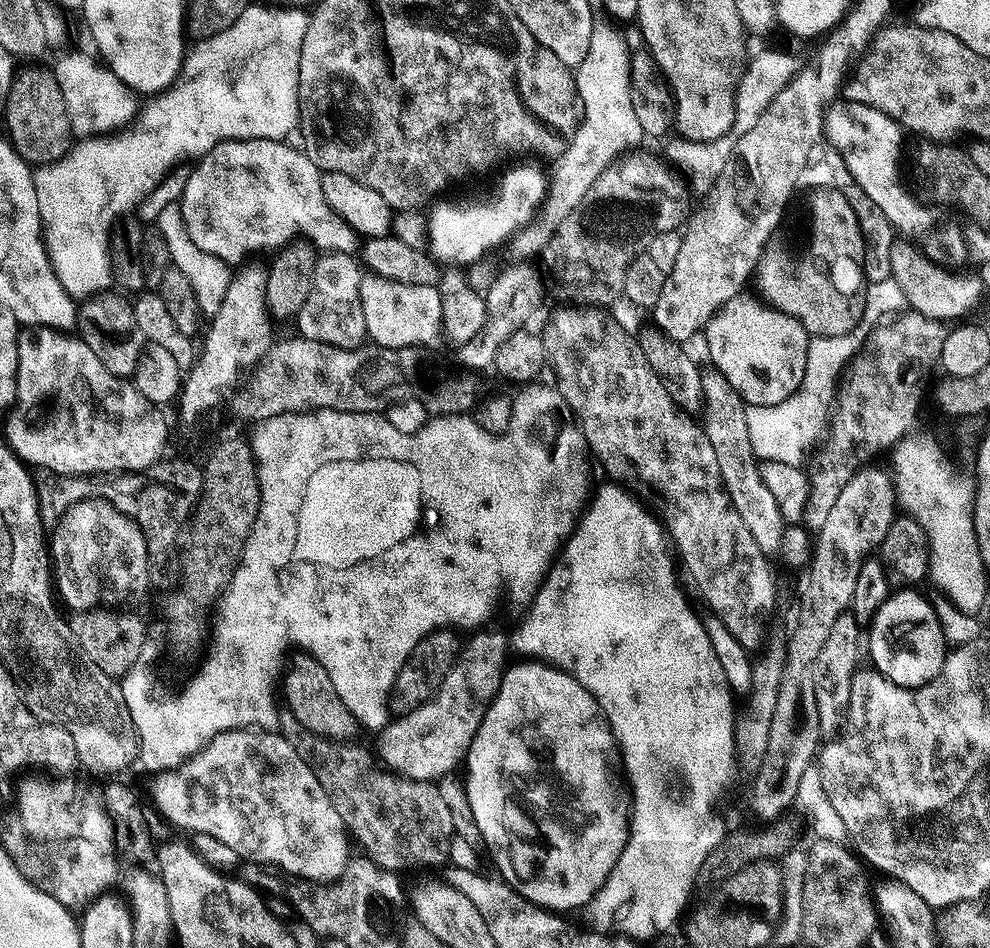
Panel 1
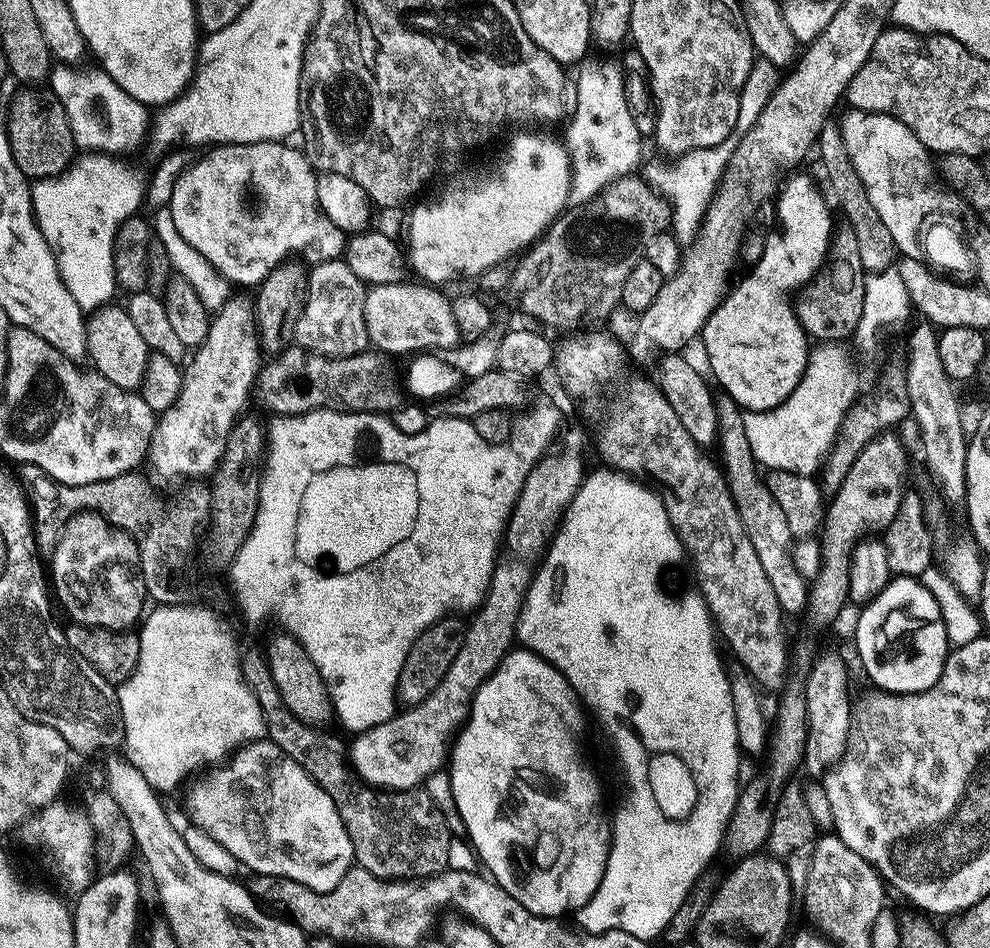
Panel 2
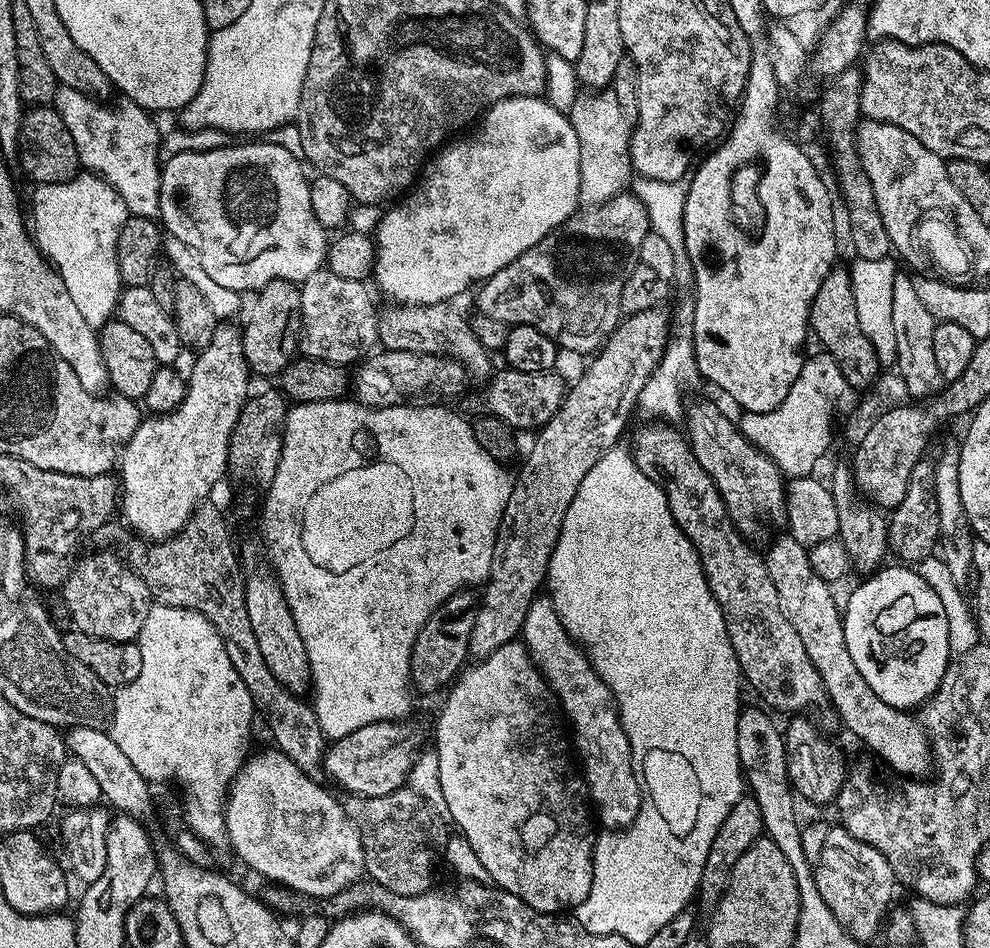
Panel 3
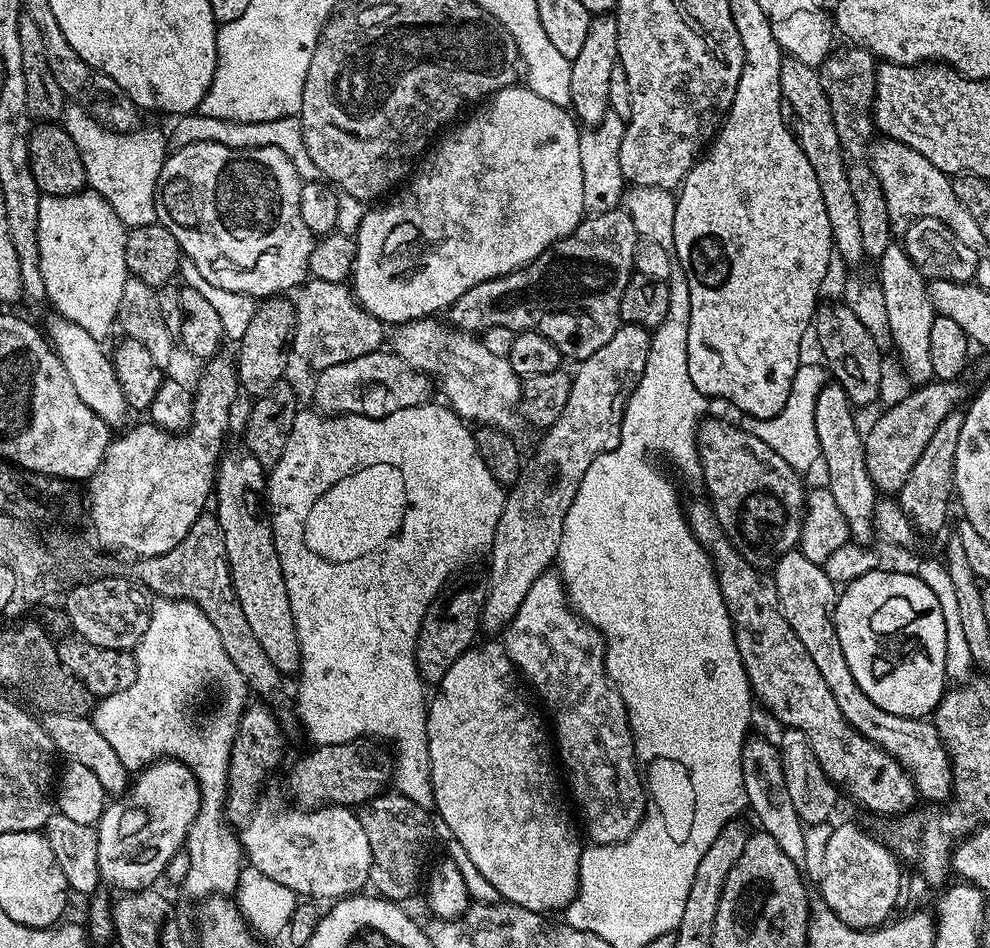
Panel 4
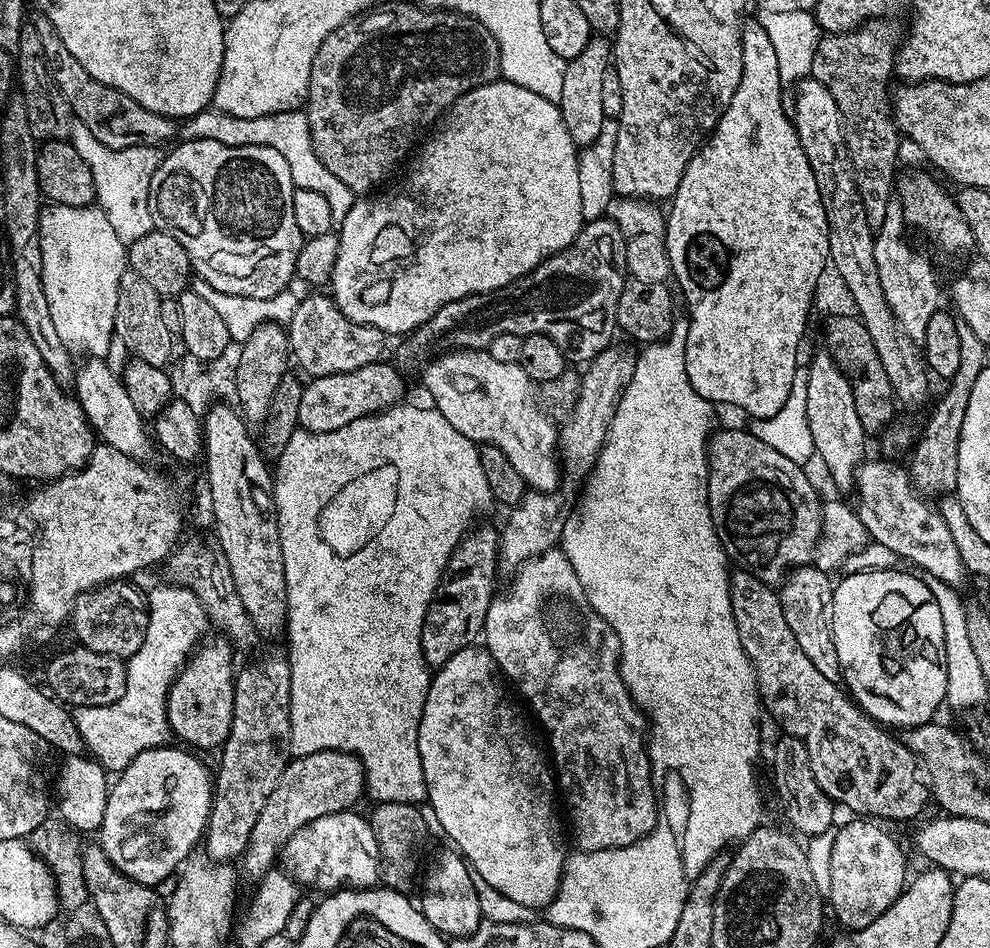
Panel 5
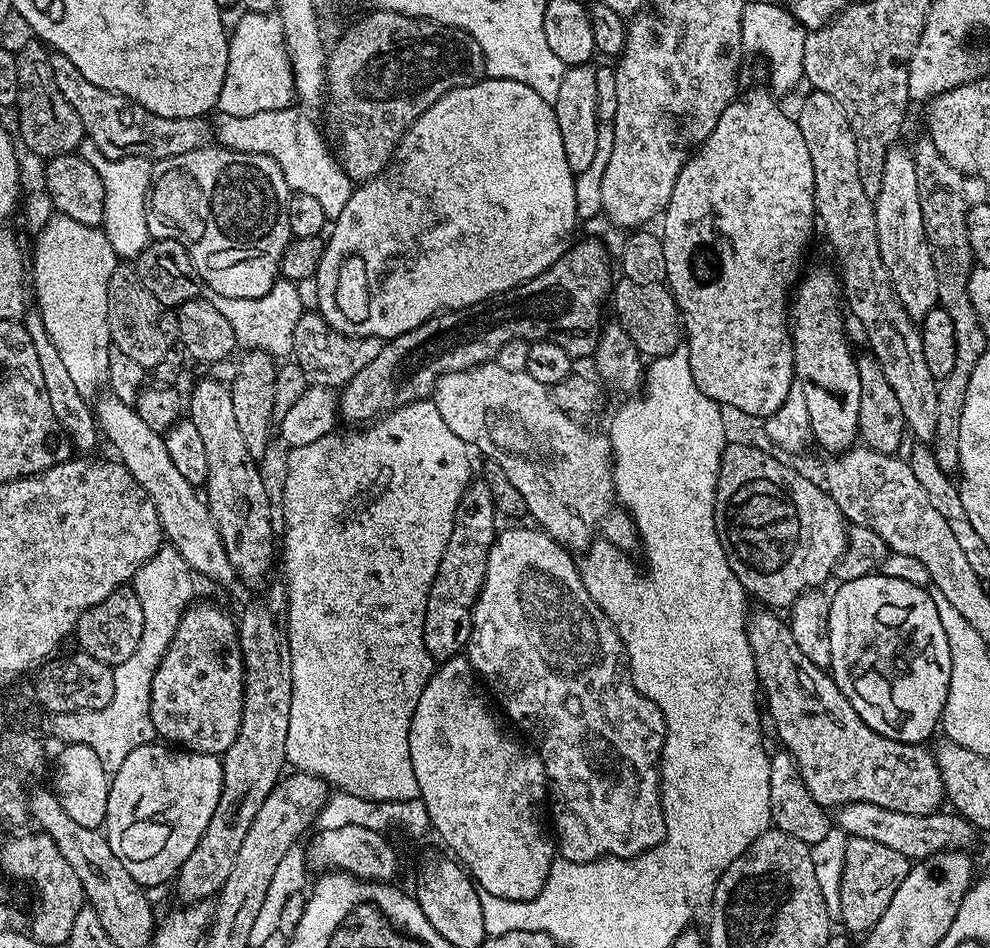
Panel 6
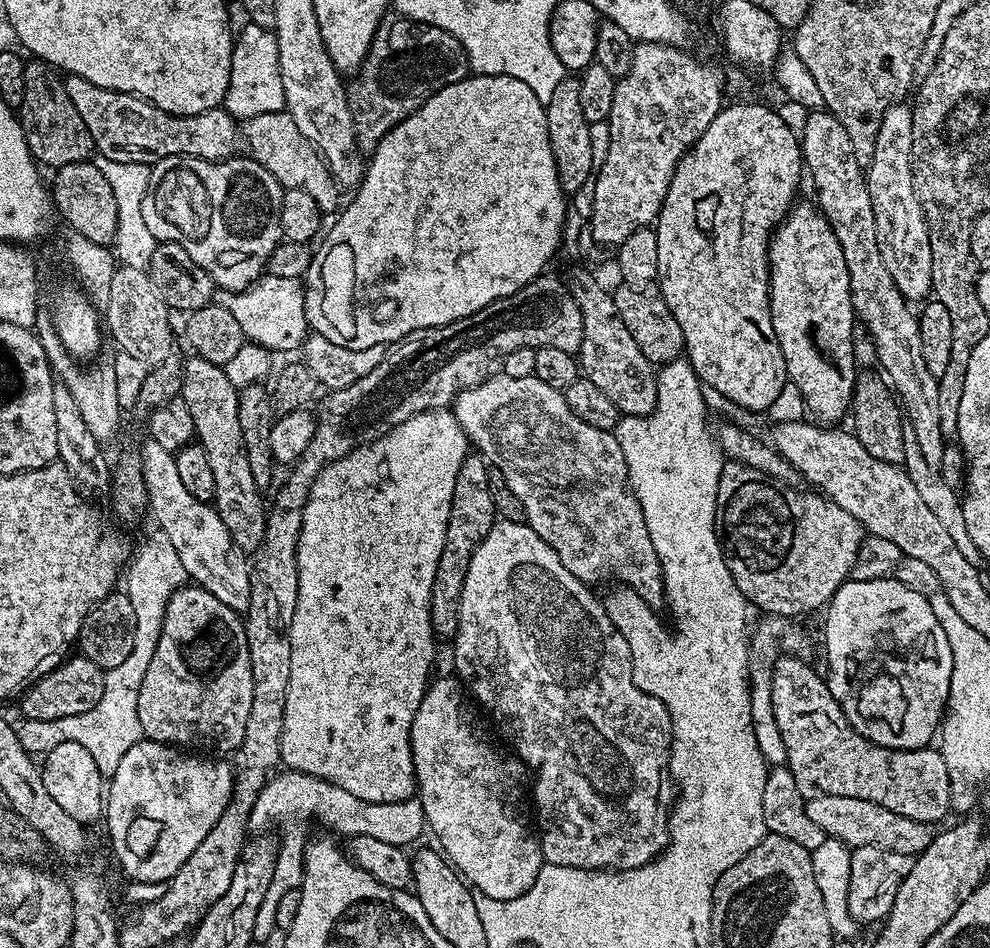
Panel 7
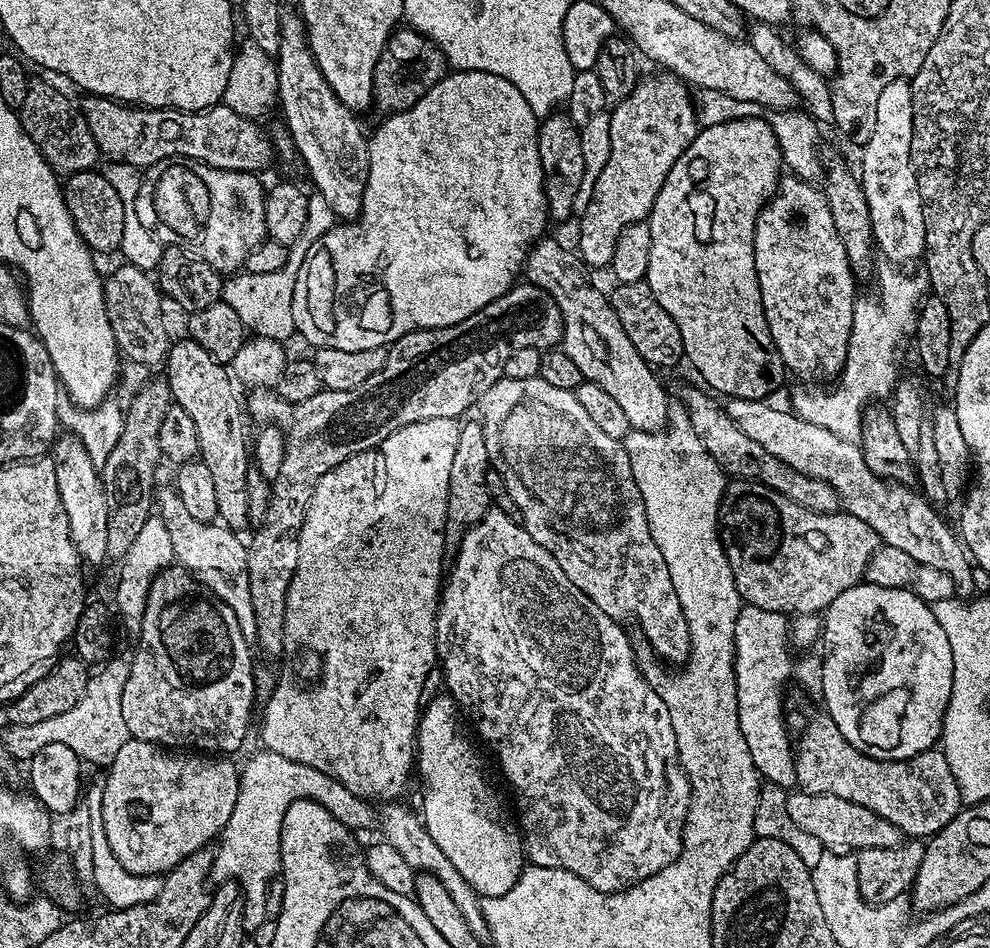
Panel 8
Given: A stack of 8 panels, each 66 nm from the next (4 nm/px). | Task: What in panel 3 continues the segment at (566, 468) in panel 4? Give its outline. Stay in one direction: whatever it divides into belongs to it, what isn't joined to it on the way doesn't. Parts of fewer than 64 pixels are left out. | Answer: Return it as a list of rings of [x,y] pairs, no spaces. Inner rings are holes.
[[[663,307],[648,310],[642,314],[624,316],[616,329],[608,335],[602,347],[591,357],[588,369],[576,380],[576,385],[567,389],[562,406],[550,422],[535,433],[536,441],[520,468],[520,476],[515,477],[510,494],[510,502],[506,502],[506,510],[502,514],[502,522],[498,526],[498,534],[494,542],[494,558],[490,566],[490,574],[483,585],[484,597],[479,597],[474,618],[474,630],[470,630],[468,643],[469,657],[481,660],[498,646],[513,643],[521,635],[524,619],[530,610],[533,600],[537,599],[539,590],[548,575],[548,563],[552,557],[554,546],[558,542],[558,534],[562,530],[562,522],[566,518],[566,510],[570,502],[574,502],[574,494],[578,494],[578,486],[582,486],[582,478],[590,474],[590,466],[602,458],[613,446],[621,443],[620,435],[624,432],[624,423],[632,416],[632,408],[639,405],[642,386],[654,374],[656,364],[664,356],[670,335],[670,316],[664,313]]]

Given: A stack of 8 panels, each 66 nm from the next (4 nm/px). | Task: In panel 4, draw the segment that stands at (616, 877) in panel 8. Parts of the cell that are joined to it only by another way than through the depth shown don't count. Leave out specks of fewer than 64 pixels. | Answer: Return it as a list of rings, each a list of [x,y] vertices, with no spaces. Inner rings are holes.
[[[555,571],[545,572],[536,579],[534,586],[530,586],[530,594],[526,594],[522,606],[518,606],[518,614],[514,614],[514,618],[502,633],[502,643],[517,672],[527,681],[530,688],[532,683],[533,690],[540,695],[539,703],[546,712],[548,707],[547,715],[554,729],[554,748],[562,768],[564,763],[564,768],[568,771],[566,784],[570,789],[571,799],[580,803],[579,819],[587,839],[593,844],[617,844],[630,838],[636,827],[645,823],[644,807],[647,809],[650,801],[641,769],[636,762],[628,711],[618,690],[612,687],[606,674],[604,636],[593,624],[585,624],[576,615],[568,602],[564,584]]]

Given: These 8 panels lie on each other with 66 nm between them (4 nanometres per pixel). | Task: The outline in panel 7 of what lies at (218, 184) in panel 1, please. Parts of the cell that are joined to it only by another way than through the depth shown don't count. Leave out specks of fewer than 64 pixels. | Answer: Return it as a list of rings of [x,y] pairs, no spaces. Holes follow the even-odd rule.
[[[244,154],[226,160],[203,160],[193,156],[171,156],[151,165],[149,185],[142,198],[142,217],[157,242],[181,244],[210,274],[213,285],[226,292],[240,292],[260,279],[268,258],[282,243],[280,197],[282,189],[272,174],[258,161]]]

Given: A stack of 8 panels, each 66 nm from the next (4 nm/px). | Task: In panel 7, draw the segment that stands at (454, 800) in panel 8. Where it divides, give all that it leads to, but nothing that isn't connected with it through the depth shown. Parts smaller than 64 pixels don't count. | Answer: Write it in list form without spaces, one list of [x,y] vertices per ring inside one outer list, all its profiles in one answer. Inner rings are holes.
[[[452,674],[438,676],[425,690],[410,726],[416,792],[425,812],[427,827],[436,835],[435,843],[442,849],[452,867],[479,895],[495,900],[518,898],[526,894],[530,886],[534,886],[534,878],[538,878],[538,870],[545,864],[537,833],[534,828],[532,832],[524,817],[524,808],[520,805],[526,800],[525,766],[515,755],[503,756],[476,729],[472,712],[468,709],[469,701],[463,683]]]

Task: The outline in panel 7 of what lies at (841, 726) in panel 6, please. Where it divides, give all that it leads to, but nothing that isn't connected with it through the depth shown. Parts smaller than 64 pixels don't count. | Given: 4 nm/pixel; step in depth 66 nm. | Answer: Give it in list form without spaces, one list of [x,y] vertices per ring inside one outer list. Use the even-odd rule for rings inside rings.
[[[784,654],[776,661],[776,665],[772,667],[772,681],[770,682],[770,690],[772,691],[772,705],[774,706],[774,722],[778,722],[778,734],[782,734],[782,742],[786,746],[786,754],[788,759],[786,767],[794,774],[794,782],[798,785],[798,790],[806,798],[814,796],[841,796],[842,798],[866,798],[866,802],[878,802],[878,806],[886,806],[886,810],[894,810],[894,814],[902,814],[902,818],[910,818],[914,822],[922,822],[923,824],[935,825],[936,820],[940,820],[944,815],[949,815],[952,806],[952,787],[950,786],[950,774],[948,767],[944,761],[943,754],[935,747],[927,748],[911,748],[910,750],[898,750],[897,748],[883,748],[874,742],[870,742],[866,738],[862,738],[850,726],[850,722],[846,718],[846,714],[842,710],[842,706],[838,706],[838,702],[834,698],[834,694],[830,694],[828,689],[828,681],[823,675],[820,676],[807,664],[804,660],[799,660],[799,655]]]

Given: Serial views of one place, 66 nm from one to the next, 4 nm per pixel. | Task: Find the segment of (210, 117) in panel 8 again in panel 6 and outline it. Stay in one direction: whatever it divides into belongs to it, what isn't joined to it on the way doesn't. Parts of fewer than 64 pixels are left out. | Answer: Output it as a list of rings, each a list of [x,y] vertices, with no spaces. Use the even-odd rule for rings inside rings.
[[[61,52],[51,53],[50,66],[54,70],[54,83],[62,90],[62,98],[66,98],[66,102],[74,106],[74,114],[82,118],[85,137],[92,139],[110,159],[137,156],[155,162],[178,154],[190,154],[190,150],[206,148],[213,143],[213,125],[205,117],[162,118],[162,114],[154,114],[138,102],[110,94],[102,90],[102,86],[94,86],[94,82],[82,78],[78,66]]]

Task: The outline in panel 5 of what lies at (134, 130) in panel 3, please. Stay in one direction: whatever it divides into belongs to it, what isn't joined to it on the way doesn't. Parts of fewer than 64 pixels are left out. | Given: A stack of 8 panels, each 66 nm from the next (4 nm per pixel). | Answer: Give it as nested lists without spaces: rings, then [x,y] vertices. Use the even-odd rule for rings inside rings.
[[[75,121],[68,139],[79,155],[85,160],[93,174],[96,204],[106,214],[124,243],[129,244],[155,229],[152,211],[149,210],[150,182],[157,172],[162,159],[162,152],[155,145],[138,147],[112,148],[98,142],[90,129],[80,121]]]

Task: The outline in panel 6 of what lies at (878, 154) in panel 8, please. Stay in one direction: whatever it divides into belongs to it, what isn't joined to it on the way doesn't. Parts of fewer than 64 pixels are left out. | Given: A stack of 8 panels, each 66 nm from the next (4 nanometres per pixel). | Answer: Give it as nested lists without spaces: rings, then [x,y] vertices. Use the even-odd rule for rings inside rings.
[[[893,146],[888,149],[886,162],[882,166],[882,182],[874,197],[878,246],[882,250],[882,262],[888,271],[890,282],[898,302],[906,314],[919,322],[924,315],[940,303],[938,298],[938,274],[934,274],[932,247],[924,232],[922,206],[918,194],[918,174],[912,161],[912,153],[906,147]]]

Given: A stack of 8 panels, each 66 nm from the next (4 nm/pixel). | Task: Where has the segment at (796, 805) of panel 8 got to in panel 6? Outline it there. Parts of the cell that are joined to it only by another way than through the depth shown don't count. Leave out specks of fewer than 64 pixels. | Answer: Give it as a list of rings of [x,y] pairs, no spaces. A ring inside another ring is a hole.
[[[854,802],[839,805],[836,814],[837,816],[834,816],[835,827],[846,832],[849,837],[857,836],[858,838],[870,838],[872,842],[882,842],[882,846],[890,846],[890,850],[898,850],[898,854],[905,856],[909,862],[925,860],[927,856],[933,856],[939,852],[967,849],[969,847],[967,844],[971,842],[972,835],[974,835],[972,825],[952,810],[941,810],[930,814],[902,814],[898,810],[886,810],[870,802]]]

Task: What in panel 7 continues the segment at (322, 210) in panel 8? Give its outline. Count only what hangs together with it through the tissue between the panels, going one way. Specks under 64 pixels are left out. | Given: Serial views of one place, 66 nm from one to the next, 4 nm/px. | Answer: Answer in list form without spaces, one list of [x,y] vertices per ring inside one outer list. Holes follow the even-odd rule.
[[[264,274],[240,292],[221,291],[218,303],[226,306],[238,326],[242,326],[242,334],[247,343],[267,348],[272,354],[292,352],[295,348],[297,351],[309,331],[304,310],[304,285],[294,278],[274,278]]]

